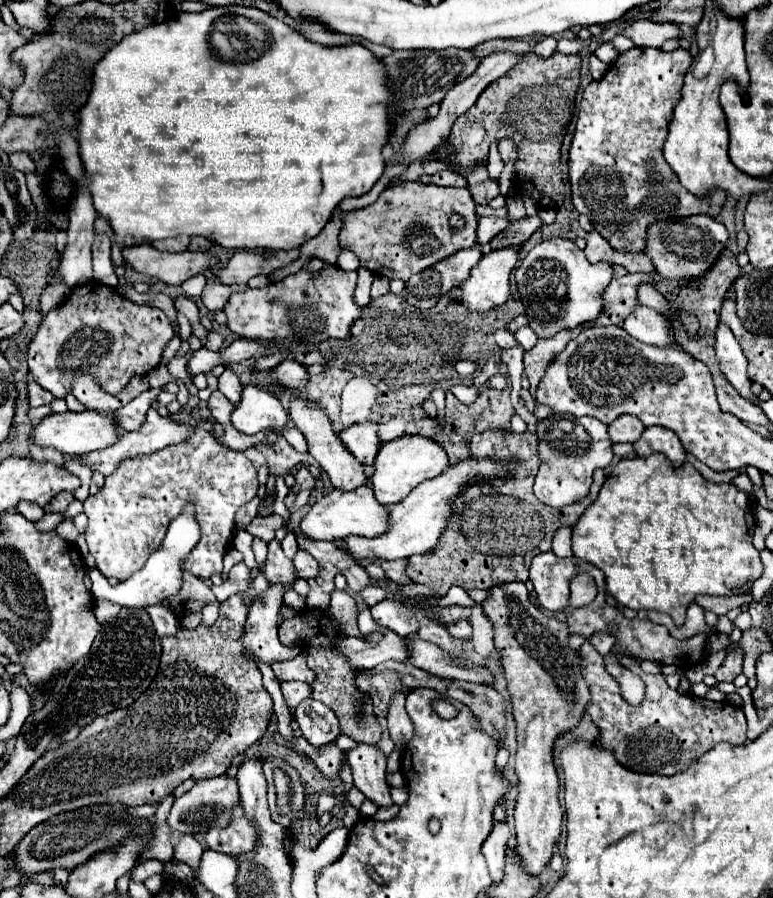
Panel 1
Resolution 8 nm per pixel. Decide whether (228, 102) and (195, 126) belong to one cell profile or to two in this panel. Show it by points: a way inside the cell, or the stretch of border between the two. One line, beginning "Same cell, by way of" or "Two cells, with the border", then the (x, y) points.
Same cell, by way of (204, 96), (197, 117)

